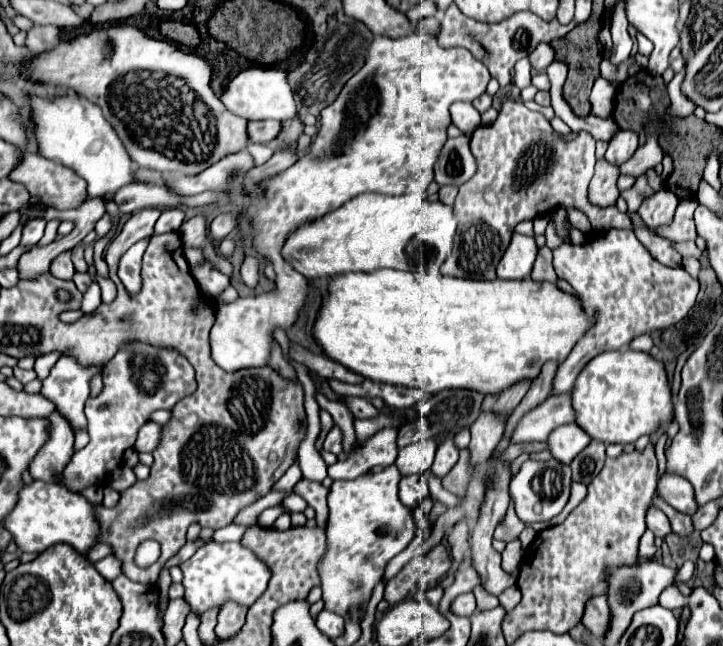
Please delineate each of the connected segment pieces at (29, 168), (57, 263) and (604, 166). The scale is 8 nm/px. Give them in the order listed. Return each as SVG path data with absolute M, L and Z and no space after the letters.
M23 151L21 161L9 173L9 179L25 185L31 195L39 195L41 205L45 205L45 207L55 207L55 209L61 209L61 211L63 209L75 209L87 199L87 183L73 169L63 167L61 163L43 159L41 155L35 155L35 153L29 153L29 151Z
M65 251L65 253L57 255L57 257L51 261L49 273L51 273L53 277L57 277L57 279L65 279L65 281L73 279L75 269L73 269L73 263L71 263L71 251Z
M599 159L595 165L595 175L589 185L589 201L601 207L615 205L621 191L617 189L617 179L619 179L619 167L611 165L605 159Z

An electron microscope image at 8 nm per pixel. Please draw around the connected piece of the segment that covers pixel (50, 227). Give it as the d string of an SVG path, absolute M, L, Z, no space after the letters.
M50 220L46 224L44 235L38 243L38 247L46 246L52 243L57 237L57 228L61 221L59 220Z

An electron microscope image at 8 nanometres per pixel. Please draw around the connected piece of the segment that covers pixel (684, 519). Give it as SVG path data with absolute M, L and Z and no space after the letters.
M653 497L653 503L655 503L655 507L659 507L667 517L669 517L669 521L671 521L671 529L673 529L673 535L677 535L677 537L687 537L687 535L691 535L695 529L693 529L693 521L691 521L691 515L683 515L683 513L679 513L679 511L675 511L673 507L669 507L661 497Z

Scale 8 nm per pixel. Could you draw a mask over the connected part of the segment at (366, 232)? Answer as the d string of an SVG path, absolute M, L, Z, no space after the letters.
M361 193L353 197L349 203L329 211L329 215L323 215L321 219L315 219L313 223L305 223L297 227L297 231L291 231L285 239L285 245L281 249L281 255L293 265L295 271L305 275L307 279L321 279L321 277L333 277L337 273L347 271L375 271L383 267L401 269L401 271L439 271L441 263L449 255L453 247L453 235L455 235L455 215L449 205L443 205L439 201L431 203L425 195L381 195L381 193Z

